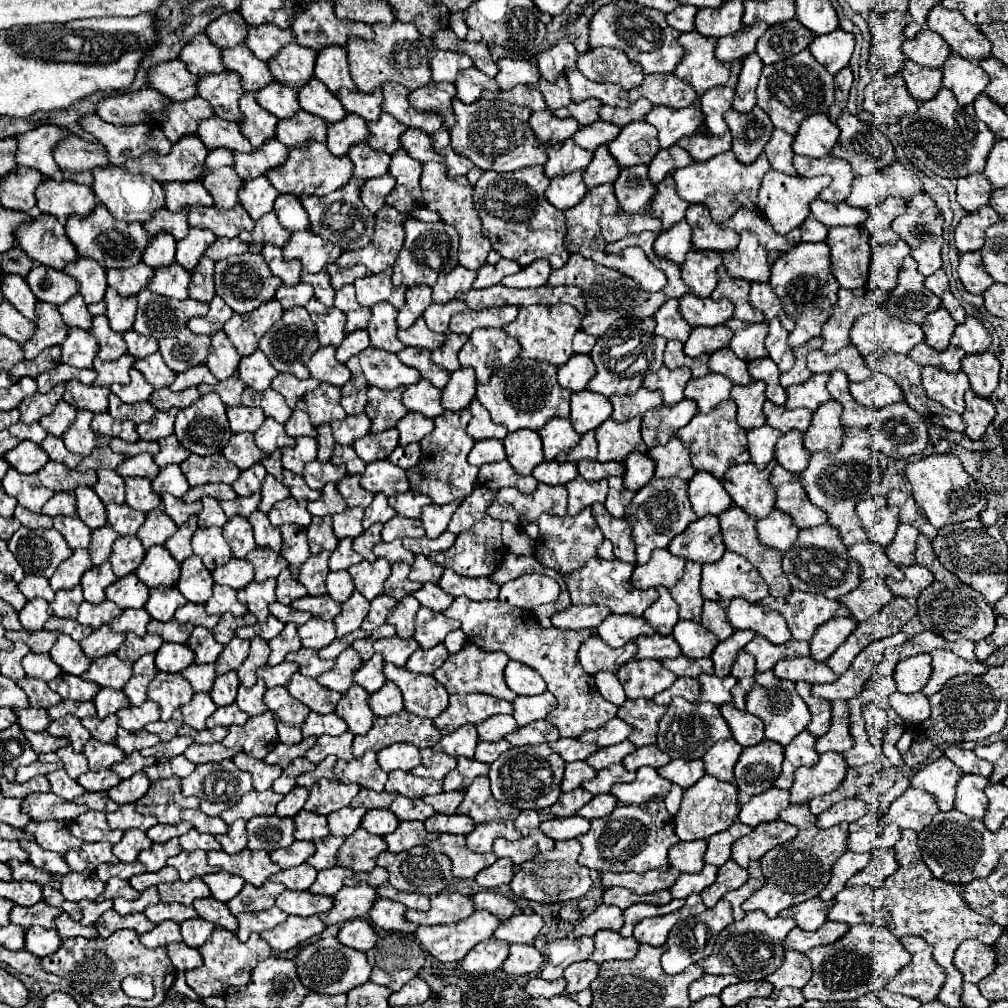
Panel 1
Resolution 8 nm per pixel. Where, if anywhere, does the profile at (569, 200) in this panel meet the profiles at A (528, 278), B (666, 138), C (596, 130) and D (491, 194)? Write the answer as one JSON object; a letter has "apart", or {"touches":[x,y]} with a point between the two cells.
{"A":"apart","B":"apart","C":"apart","D":{"touches":[549,201]}}

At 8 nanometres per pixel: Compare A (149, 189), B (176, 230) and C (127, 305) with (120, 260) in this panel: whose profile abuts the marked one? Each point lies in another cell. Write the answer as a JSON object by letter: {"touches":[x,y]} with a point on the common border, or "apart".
{"A":{"touches":[118,218]},"B":{"touches":[146,230]},"C":"apart"}

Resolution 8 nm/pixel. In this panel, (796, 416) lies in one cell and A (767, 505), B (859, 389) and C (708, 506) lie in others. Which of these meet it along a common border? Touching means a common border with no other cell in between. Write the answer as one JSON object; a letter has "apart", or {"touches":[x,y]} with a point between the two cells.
{"A":"apart","B":"apart","C":"apart"}

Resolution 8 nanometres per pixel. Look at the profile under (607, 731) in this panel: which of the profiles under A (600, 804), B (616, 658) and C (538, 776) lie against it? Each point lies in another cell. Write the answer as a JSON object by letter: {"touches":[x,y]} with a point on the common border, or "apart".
{"A":"apart","B":"apart","C":"apart"}

